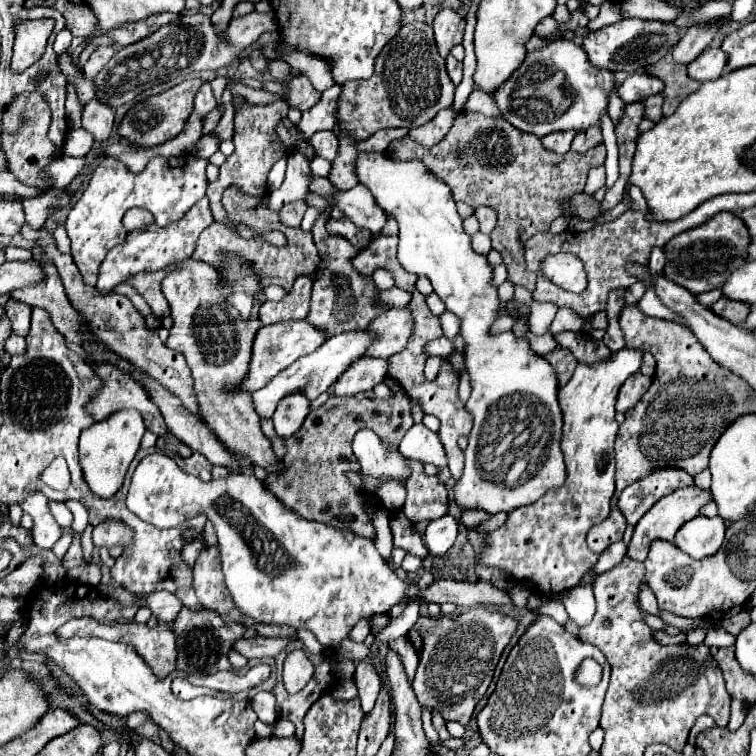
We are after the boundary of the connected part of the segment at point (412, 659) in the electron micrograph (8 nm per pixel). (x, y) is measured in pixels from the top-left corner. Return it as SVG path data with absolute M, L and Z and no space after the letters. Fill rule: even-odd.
M402 635L402 637L398 637L396 641L392 641L390 645L392 645L392 649L398 653L398 657L402 659L406 677L408 677L408 681L412 683L412 677L414 677L414 673L416 673L416 665L418 665L418 657L416 657L416 651L414 651L412 643L408 641L406 635Z

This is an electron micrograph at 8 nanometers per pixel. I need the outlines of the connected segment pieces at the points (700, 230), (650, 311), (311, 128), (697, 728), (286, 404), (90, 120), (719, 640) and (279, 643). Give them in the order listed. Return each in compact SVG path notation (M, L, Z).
M730 211L714 215L704 225L684 231L664 245L666 255L664 277L686 287L692 295L718 289L722 287L722 283L728 279L730 273L734 273L740 265L744 265L748 241L750 241L748 229L744 229L744 223L738 215Z
M649 287L646 293L644 293L644 297L638 301L638 309L640 309L642 313L646 313L648 317L668 319L668 321L674 321L674 323L684 323L684 327L688 327L686 321L680 319L680 313L674 313L674 311L666 309L666 305L658 299L658 295L656 295L656 291L654 291L653 287Z
M332 85L322 93L320 101L312 109L302 113L302 119L296 123L296 129L302 133L302 139L306 143L310 143L310 137L316 131L338 127L338 111L336 111L338 95L340 95L340 85Z
M702 715L702 717L698 717L698 719L696 719L696 725L694 725L694 727L692 727L692 731L690 731L688 743L690 743L690 745L694 745L694 741L696 741L696 735L698 735L700 731L706 731L706 729L710 729L710 727L714 727L714 719L712 719L712 717L708 717L708 715Z
M327 392L322 393L318 398L311 401L311 405L310 401L308 401L302 393L294 393L294 395L284 397L284 399L280 401L280 405L278 405L274 417L272 417L274 427L276 427L276 433L278 433L280 437L290 437L290 435L294 435L294 433L300 429L302 421L306 419L310 408L311 410L318 409L329 397L330 395L328 395Z
M94 97L90 103L84 105L82 127L90 131L96 141L106 141L114 127L114 109L108 109L102 101L96 101Z
M722 627L708 629L704 643L708 647L728 647L728 645L734 645L734 635L730 635L728 631L724 631Z
M262 635L256 637L240 637L240 641L236 641L236 645L232 645L232 649L236 649L240 655L252 659L252 657L276 657L288 643L290 639L266 639Z

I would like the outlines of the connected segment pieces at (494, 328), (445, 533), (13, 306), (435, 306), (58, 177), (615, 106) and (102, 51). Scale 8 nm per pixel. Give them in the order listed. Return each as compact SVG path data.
M504 316L498 318L490 328L490 333L493 335L501 334L505 331L510 330L513 325L516 323L516 320L510 316Z
M444 515L428 523L424 539L426 547L432 555L444 555L456 541L458 535L458 521L452 515Z
M8 299L5 305L6 315L8 319L12 321L12 331L26 337L28 335L28 329L30 329L30 313L32 313L32 307L22 303L22 301L16 301L16 299Z
M434 292L430 293L430 295L426 297L426 303L430 311L438 317L446 311L444 302Z
M60 155L50 163L50 167L46 169L46 175L52 179L54 187L66 187L80 175L84 167L86 167L86 157L76 159L76 157Z
M611 93L609 97L608 113L614 124L620 121L620 117L624 115L624 107L626 103L618 97L616 93Z
M100 45L100 47L90 55L90 59L86 61L86 65L84 65L84 69L82 69L84 77L88 77L88 79L96 77L96 73L100 73L100 69L112 59L114 53L116 53L116 45L114 45L114 47L104 47L104 45Z

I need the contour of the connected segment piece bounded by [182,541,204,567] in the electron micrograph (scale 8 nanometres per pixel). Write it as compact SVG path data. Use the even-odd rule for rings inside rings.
M194 541L194 543L190 543L190 545L186 545L184 549L182 549L182 555L184 555L184 563L186 565L194 565L194 561L196 561L196 557L200 555L200 551L204 549L204 545L200 543L200 541Z

